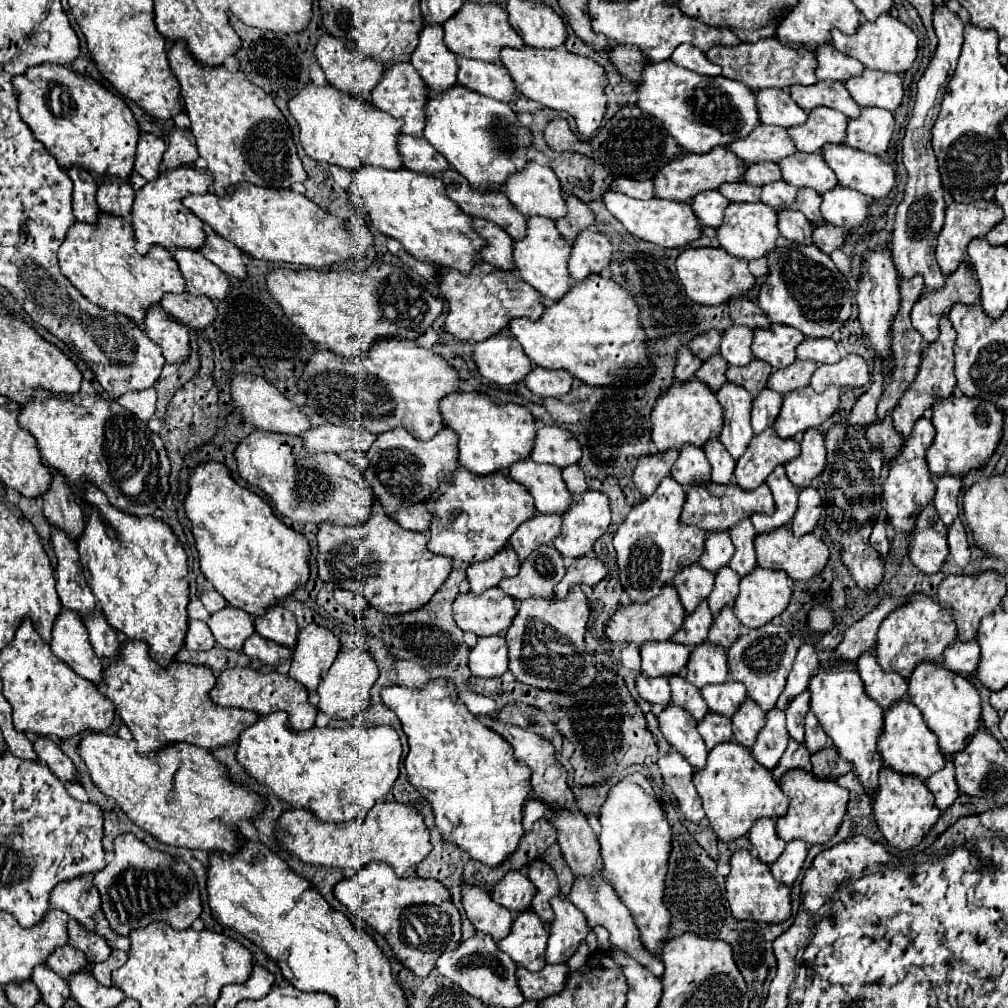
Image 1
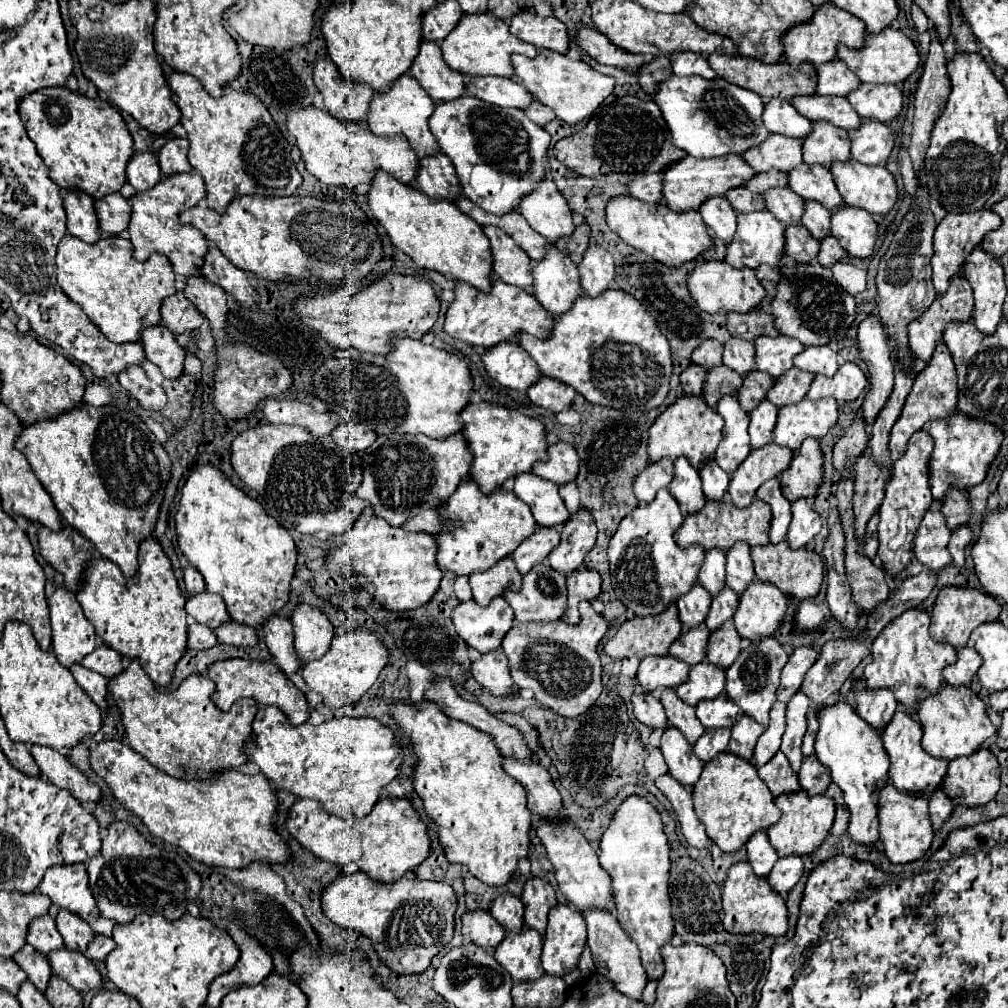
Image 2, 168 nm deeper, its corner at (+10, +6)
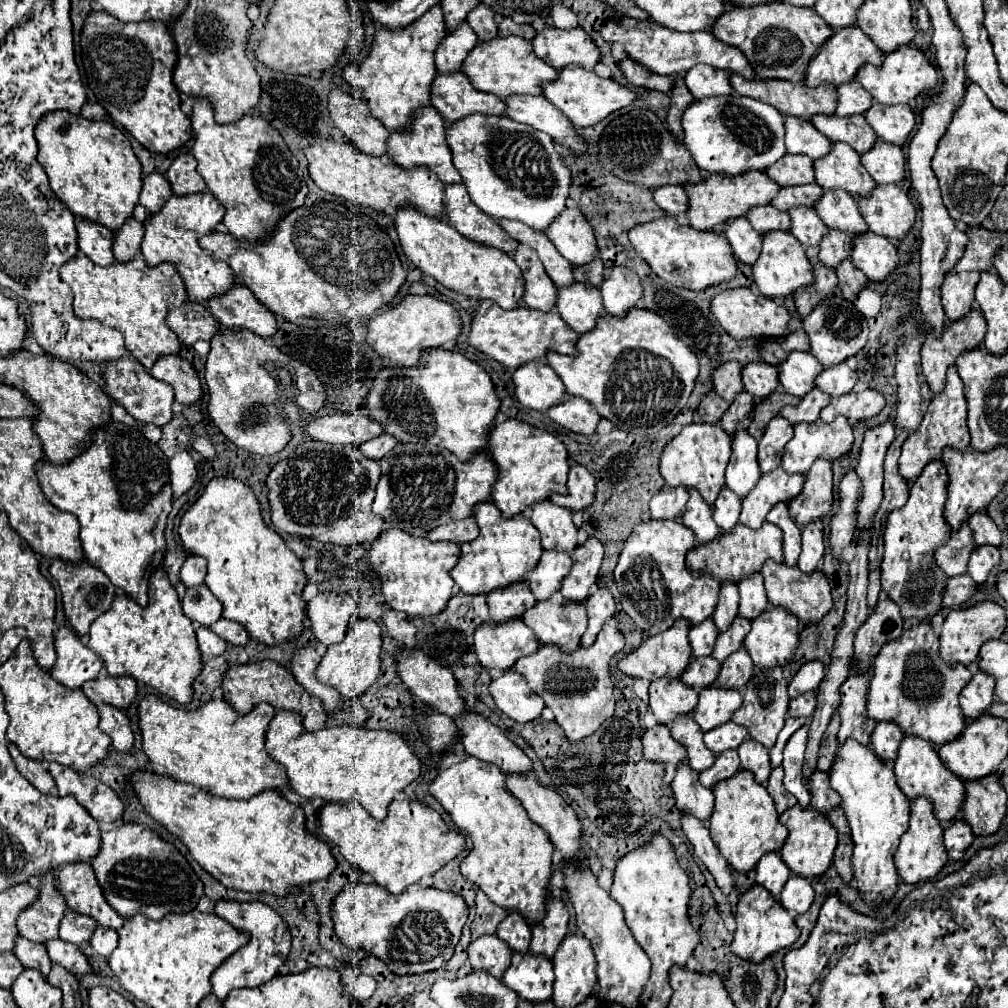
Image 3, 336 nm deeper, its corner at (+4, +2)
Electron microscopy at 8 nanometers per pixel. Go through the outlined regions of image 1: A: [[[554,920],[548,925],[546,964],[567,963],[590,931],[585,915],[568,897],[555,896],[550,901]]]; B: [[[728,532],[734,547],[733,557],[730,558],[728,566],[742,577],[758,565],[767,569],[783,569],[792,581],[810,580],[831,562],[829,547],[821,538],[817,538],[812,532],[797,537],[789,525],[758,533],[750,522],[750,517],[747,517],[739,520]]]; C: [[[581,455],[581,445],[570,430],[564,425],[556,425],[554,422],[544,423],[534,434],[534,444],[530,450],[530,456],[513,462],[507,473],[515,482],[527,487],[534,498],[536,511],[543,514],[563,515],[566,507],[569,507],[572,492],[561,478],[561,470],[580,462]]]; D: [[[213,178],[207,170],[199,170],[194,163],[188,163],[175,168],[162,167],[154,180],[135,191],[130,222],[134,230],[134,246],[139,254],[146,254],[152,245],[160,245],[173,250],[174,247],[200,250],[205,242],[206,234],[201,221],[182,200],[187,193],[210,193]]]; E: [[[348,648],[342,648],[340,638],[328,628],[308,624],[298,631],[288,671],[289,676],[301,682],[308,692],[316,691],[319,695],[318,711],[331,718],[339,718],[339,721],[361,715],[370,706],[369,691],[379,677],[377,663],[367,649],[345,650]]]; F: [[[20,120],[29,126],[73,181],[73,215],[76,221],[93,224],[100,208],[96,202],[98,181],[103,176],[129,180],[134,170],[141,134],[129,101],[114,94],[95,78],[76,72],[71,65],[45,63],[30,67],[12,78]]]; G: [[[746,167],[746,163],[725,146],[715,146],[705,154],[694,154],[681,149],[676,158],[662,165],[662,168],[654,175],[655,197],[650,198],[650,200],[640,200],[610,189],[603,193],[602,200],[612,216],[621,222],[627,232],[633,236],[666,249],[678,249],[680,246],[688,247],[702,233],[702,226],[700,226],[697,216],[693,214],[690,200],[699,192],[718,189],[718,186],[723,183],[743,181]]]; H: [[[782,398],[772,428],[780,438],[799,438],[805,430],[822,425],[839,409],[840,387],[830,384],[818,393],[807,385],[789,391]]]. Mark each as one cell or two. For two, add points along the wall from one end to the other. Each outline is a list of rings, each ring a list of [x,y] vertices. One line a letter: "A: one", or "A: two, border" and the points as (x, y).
A: one
B: two, border (757, 532), (754, 535), (753, 546), (758, 564)
C: two, border (530, 457), (532, 461), (554, 464), (561, 469)
D: one
E: two, border (341, 647), (321, 678), (316, 690)
F: two, border (66, 169), (77, 164), (90, 171), (98, 179)
G: two, border (655, 197), (672, 199), (689, 203)
H: one

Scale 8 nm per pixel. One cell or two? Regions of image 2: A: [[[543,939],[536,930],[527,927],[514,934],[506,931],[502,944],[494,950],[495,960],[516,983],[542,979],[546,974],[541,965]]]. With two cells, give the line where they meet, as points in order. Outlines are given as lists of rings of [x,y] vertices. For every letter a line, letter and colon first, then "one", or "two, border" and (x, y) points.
A: one

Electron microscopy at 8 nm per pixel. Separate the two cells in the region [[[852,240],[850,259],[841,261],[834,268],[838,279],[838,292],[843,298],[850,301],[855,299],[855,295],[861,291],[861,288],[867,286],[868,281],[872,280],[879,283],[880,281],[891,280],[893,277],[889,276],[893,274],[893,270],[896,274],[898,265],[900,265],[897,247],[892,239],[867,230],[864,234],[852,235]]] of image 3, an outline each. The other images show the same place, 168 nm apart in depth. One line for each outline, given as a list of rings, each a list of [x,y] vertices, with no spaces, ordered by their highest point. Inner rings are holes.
[[[867,230],[864,234],[852,235],[853,246],[850,254],[851,262],[856,268],[859,268],[867,276],[868,281],[888,281],[893,277],[891,274],[896,274],[898,265],[900,265],[900,259],[898,256],[897,247],[892,239],[886,238],[886,236],[880,236],[875,232]]]
[[[851,259],[841,261],[834,269],[838,279],[838,292],[846,300],[853,301],[861,288],[867,286],[867,276],[853,265]]]

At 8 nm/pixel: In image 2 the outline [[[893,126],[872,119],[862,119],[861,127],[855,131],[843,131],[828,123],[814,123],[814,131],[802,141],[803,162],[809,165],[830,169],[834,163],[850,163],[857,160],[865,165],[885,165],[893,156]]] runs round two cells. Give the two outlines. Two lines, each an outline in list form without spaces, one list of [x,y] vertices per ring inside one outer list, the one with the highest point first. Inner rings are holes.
[[[862,119],[861,127],[848,131],[852,160],[865,165],[885,165],[893,156],[893,126]]]
[[[814,123],[814,131],[802,141],[803,162],[830,169],[834,163],[850,163],[848,131],[828,123]]]

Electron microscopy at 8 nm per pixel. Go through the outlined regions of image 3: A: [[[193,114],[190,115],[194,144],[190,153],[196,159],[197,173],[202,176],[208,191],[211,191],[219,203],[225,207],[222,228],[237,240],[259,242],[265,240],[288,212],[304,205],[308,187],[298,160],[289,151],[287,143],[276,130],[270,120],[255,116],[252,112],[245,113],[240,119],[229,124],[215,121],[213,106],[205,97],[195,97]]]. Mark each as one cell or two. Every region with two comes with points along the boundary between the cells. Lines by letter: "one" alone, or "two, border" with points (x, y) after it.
A: one

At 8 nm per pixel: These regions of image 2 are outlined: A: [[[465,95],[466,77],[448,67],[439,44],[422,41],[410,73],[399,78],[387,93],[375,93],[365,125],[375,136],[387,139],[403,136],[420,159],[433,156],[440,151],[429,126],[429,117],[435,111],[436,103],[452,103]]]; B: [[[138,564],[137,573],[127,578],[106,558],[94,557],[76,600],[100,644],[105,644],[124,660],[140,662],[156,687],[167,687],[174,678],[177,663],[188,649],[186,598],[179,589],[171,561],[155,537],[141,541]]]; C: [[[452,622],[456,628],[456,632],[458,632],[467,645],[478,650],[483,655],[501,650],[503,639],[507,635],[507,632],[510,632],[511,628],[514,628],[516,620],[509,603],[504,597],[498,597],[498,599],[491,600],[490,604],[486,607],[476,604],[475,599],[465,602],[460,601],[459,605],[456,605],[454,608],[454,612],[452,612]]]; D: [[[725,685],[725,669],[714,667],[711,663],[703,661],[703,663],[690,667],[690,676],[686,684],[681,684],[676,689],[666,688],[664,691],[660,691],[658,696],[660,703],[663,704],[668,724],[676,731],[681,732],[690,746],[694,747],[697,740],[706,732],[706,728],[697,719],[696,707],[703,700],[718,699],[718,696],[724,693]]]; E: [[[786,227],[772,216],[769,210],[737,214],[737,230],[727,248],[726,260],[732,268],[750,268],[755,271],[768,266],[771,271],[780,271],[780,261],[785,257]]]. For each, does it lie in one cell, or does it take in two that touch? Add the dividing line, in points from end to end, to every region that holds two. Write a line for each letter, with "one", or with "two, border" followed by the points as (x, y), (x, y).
A: two, border (410, 73), (420, 87), (436, 102)
B: one
C: one
D: two, border (676, 689), (675, 693), (685, 703), (695, 707)
E: one

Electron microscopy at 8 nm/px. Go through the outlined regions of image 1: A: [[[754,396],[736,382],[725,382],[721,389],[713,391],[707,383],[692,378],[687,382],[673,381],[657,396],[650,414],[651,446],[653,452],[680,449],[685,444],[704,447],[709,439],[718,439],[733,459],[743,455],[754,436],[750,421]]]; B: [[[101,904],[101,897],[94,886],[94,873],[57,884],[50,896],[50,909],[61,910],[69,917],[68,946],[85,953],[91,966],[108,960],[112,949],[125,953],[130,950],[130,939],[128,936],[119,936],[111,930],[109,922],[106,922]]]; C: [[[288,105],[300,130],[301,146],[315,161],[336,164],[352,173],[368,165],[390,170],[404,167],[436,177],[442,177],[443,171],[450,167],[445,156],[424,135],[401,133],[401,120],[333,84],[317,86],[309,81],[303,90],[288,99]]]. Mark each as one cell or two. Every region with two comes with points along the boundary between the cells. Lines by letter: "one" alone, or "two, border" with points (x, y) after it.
A: two, border (716, 391), (716, 400), (722, 408), (723, 414), (723, 422), (718, 439)
B: two, border (69, 918), (76, 919), (87, 929), (97, 932), (104, 938), (111, 949)
C: two, border (400, 132), (396, 138), (396, 149), (403, 166)

